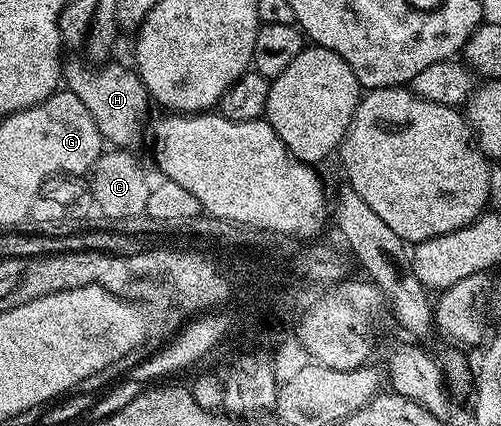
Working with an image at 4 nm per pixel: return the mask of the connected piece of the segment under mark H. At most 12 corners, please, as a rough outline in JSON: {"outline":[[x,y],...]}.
{"outline":[[62,66],[105,143],[136,148],[150,99],[135,69]]}

